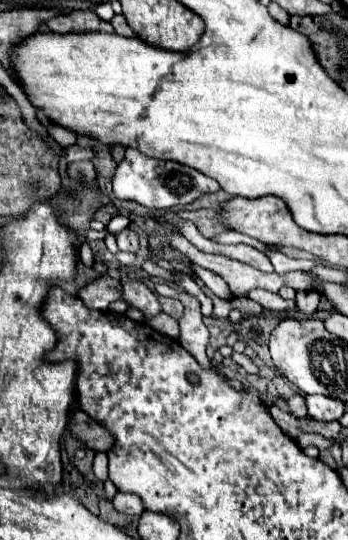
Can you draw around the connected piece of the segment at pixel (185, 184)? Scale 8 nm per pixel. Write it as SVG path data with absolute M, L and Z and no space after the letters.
M126 148L126 158L118 164L116 174L112 178L114 194L120 200L132 200L138 202L150 210L168 210L180 204L190 204L202 194L218 192L220 184L202 172L184 166L174 160L158 160L158 158L146 158L136 148Z

